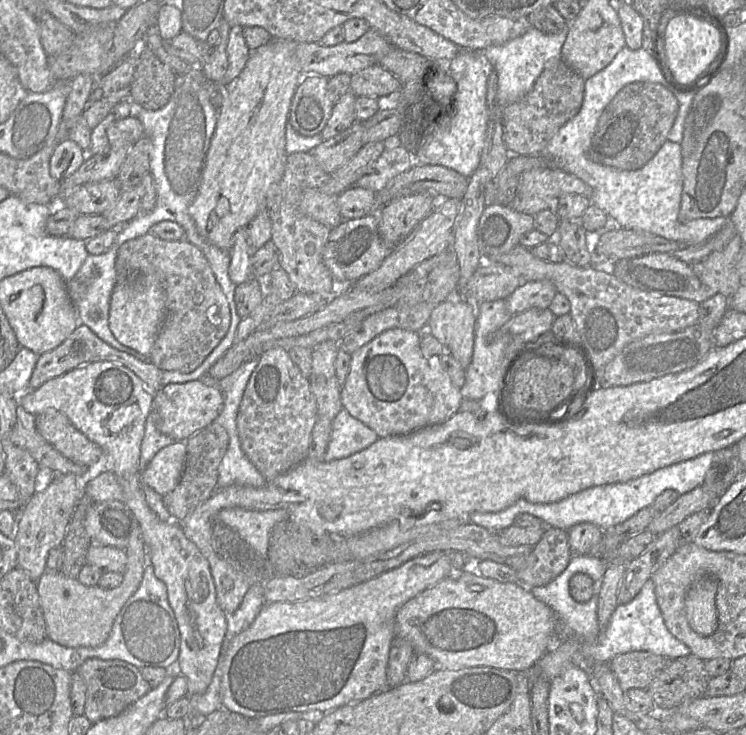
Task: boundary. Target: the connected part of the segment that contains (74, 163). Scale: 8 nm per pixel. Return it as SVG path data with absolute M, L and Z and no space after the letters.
M65 139L55 148L50 159L50 174L59 181L73 174L86 160L87 153L73 140Z

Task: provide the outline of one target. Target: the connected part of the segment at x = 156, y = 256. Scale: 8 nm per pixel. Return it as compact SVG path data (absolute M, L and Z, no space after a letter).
M147 233L119 247L115 269L117 283L150 279L164 292L165 319L149 361L162 371L193 372L224 338L231 317L227 299L203 253L185 238L163 240Z

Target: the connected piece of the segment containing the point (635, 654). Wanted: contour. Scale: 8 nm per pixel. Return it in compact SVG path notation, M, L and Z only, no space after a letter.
M633 651L615 656L609 662L610 668L619 681L623 692L630 689L647 689L656 675L668 664L670 658L657 655L647 651Z

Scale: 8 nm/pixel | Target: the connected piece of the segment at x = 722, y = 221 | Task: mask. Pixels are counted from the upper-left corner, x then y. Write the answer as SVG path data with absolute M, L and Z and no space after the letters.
M623 47L604 69L585 80L584 97L579 112L567 121L550 139L540 154L552 167L575 175L592 188L591 204L602 209L611 220L611 225L621 228L647 232L669 240L684 242L689 246L699 245L717 233L728 221L729 217L698 218L687 223L680 223L678 214L683 190L681 145L670 141L664 142L657 153L640 169L623 171L603 166L589 158L589 148L596 131L598 121L605 108L615 95L626 85L634 82L652 82L662 84L666 88L675 88L666 81L657 68L652 56L642 47L631 50Z

